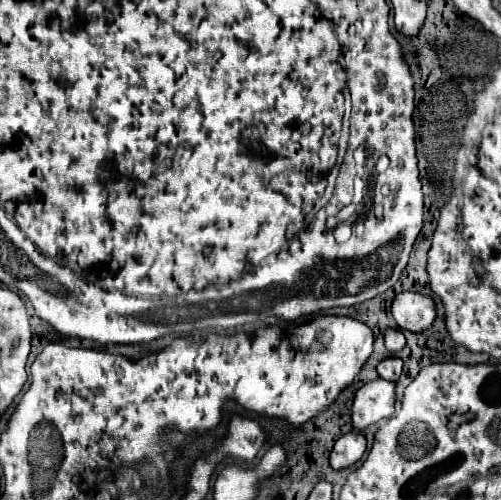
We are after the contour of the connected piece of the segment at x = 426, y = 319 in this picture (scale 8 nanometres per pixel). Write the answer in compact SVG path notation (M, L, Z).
M404 291L404 293L396 295L396 299L392 303L392 315L400 329L420 333L420 331L426 331L436 317L434 301L432 301L432 297Z

